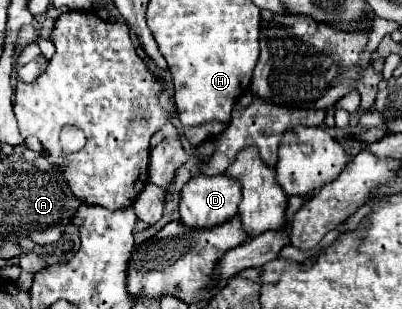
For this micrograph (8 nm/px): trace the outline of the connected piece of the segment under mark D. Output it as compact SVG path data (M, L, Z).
M198 175L198 177L190 179L182 189L180 221L188 229L212 229L212 227L218 227L218 225L222 225L222 223L236 217L240 195L242 195L240 185L232 177L226 177L226 175L216 175L216 177Z

